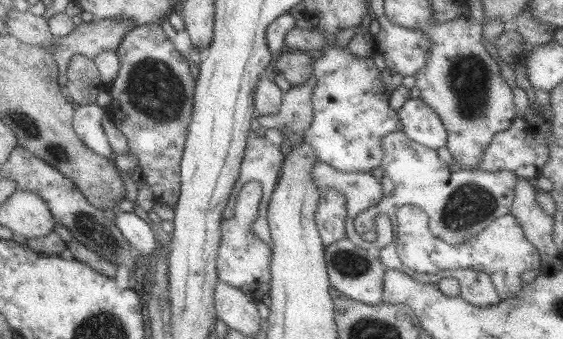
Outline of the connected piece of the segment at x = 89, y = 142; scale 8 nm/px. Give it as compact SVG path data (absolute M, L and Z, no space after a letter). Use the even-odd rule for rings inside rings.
M95 103L79 105L72 114L72 127L89 150L99 156L111 158L113 152L100 125L104 116L105 110Z

